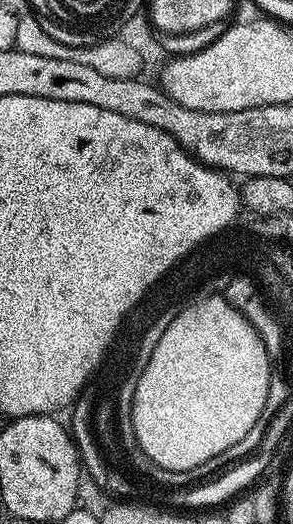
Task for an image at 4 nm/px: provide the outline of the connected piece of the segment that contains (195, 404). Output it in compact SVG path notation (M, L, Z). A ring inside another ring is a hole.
M224 296L198 297L196 300L190 301L185 309L175 316L175 320L172 320L171 324L167 324L163 336L160 336L155 344L155 350L151 352L149 363L143 368L142 375L137 381L132 398L132 419L135 436L138 438L138 448L146 454L150 462L159 468L183 472L199 465L206 465L207 460L211 460L213 456L218 456L233 444L238 443L254 427L267 402L270 377L271 356L267 352L259 332L255 332L255 328L250 322Z

